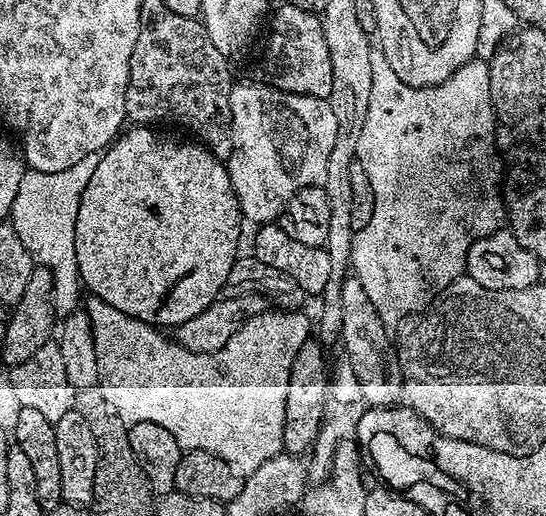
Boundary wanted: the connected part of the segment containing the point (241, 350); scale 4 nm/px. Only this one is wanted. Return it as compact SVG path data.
M90 296L84 309L92 320L94 338L97 344L101 383L112 406L124 418L127 425L136 422L156 422L164 426L172 438L185 451L208 450L216 458L224 458L243 477L248 477L270 458L276 458L283 451L284 422L290 371L298 351L312 336L312 320L302 310L267 310L256 318L244 322L236 334L220 350L196 354L184 350L173 339L142 340L144 325L139 320L108 306L98 296Z

